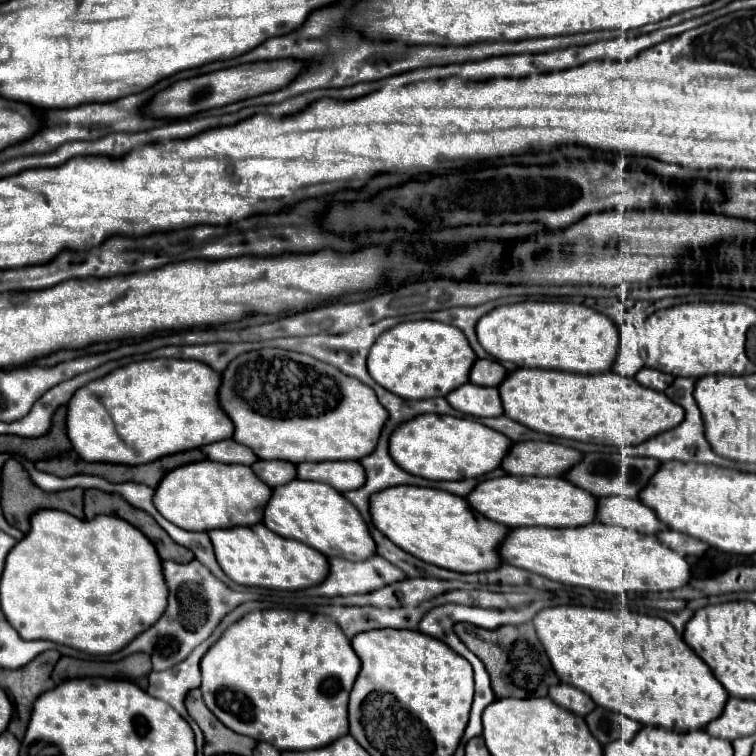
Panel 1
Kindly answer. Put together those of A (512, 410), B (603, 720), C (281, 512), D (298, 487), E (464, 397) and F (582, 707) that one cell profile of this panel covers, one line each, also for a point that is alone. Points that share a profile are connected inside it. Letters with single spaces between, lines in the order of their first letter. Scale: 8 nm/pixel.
A
B
C D
E
F

